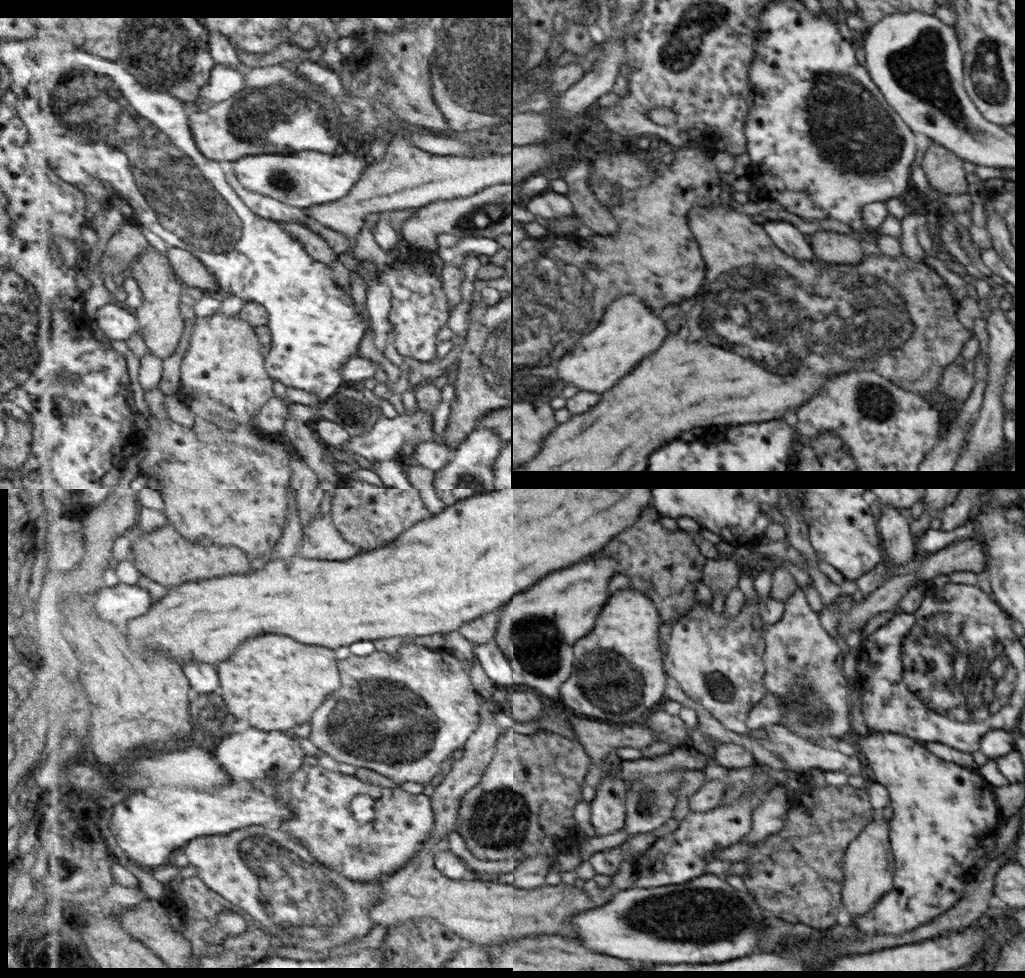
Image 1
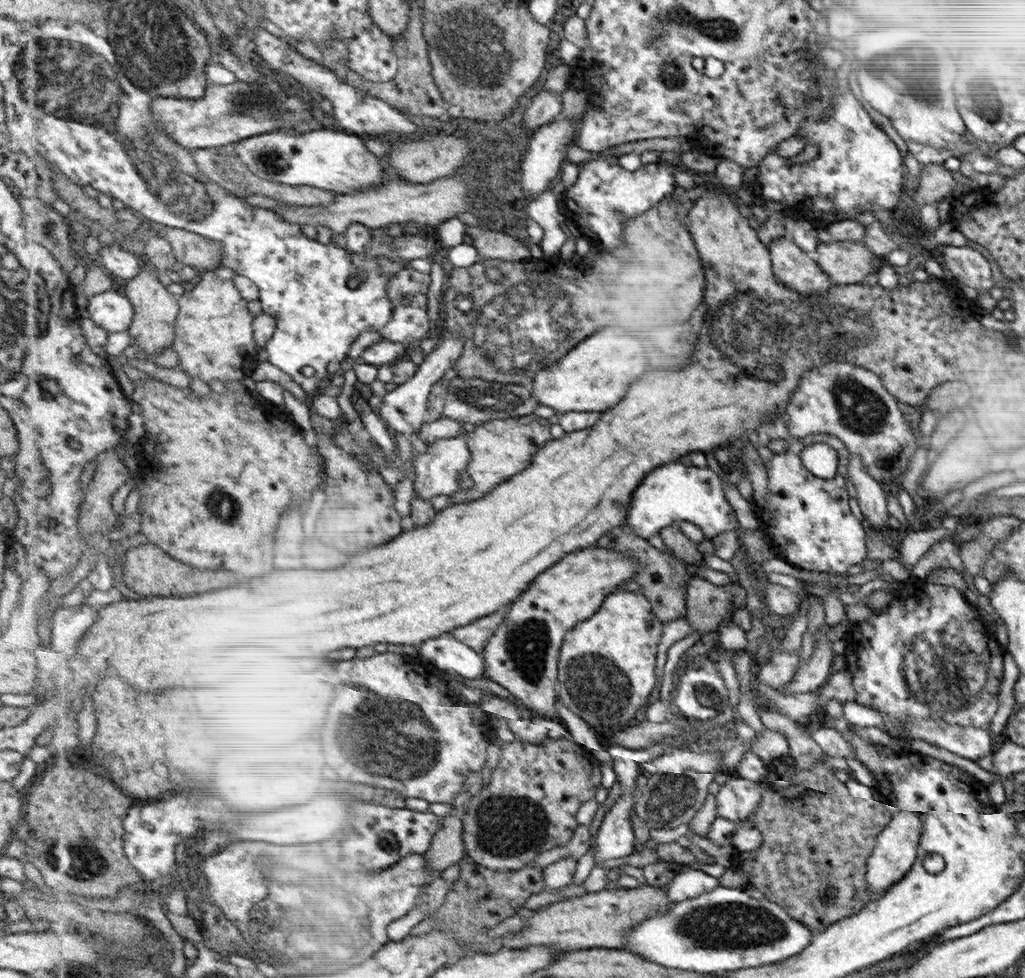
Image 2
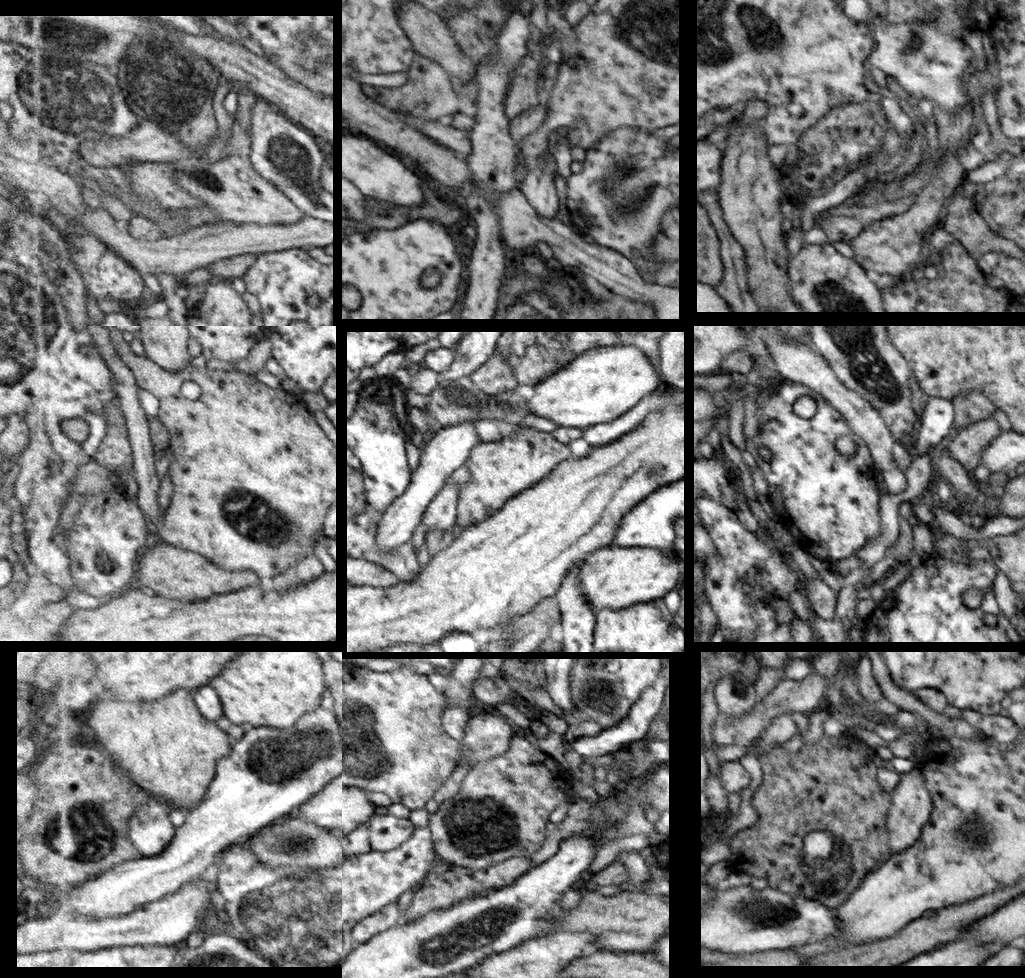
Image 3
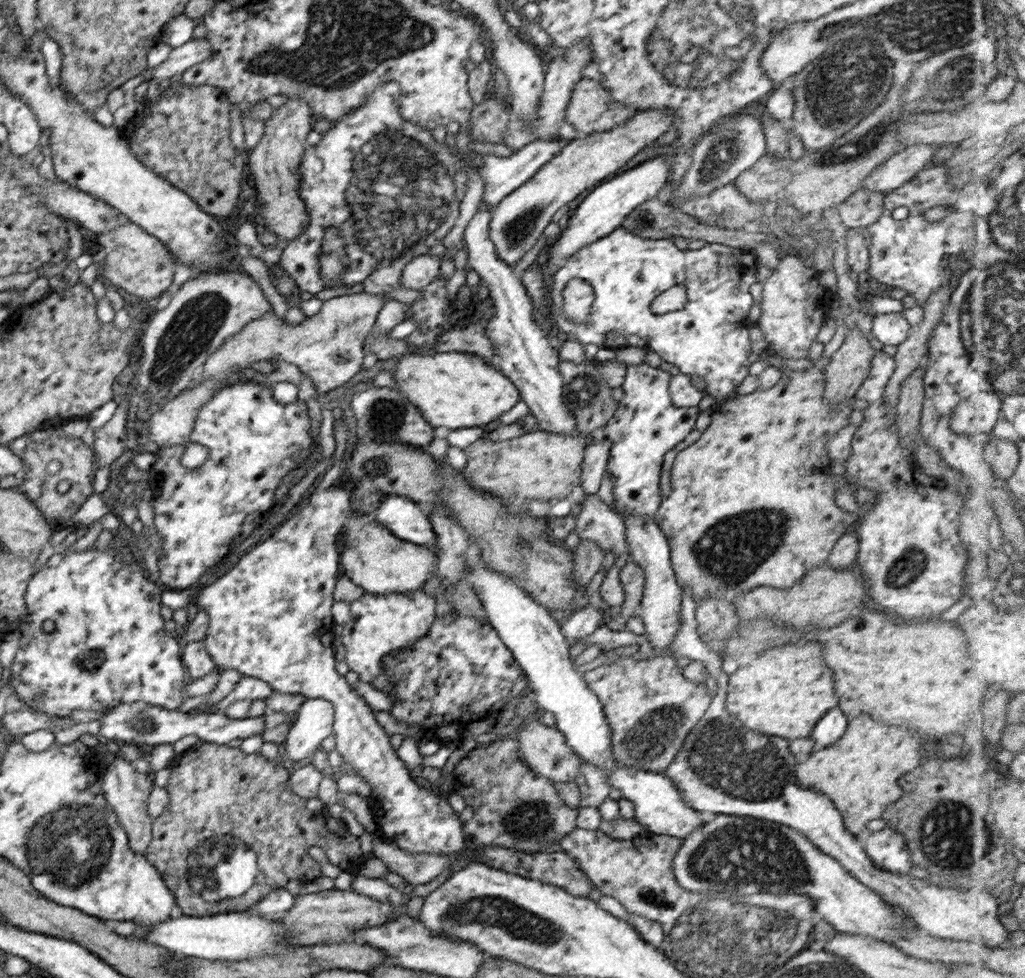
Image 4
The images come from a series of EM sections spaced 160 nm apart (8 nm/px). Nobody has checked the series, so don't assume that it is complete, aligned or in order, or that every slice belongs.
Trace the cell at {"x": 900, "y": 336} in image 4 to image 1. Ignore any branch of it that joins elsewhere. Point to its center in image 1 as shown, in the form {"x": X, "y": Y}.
{"x": 117, "y": 323}

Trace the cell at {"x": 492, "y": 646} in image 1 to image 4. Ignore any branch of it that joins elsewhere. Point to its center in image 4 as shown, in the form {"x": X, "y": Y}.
{"x": 580, "y": 623}

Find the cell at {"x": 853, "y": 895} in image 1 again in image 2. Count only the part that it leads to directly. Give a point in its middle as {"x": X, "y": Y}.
{"x": 896, "y": 855}

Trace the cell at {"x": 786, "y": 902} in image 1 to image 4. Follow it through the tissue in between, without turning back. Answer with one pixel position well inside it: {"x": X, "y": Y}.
{"x": 219, "y": 799}

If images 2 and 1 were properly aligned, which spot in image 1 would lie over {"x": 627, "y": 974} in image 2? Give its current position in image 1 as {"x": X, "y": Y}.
{"x": 612, "y": 964}

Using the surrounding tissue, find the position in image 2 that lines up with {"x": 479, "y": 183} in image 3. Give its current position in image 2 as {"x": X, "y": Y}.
{"x": 469, "y": 187}

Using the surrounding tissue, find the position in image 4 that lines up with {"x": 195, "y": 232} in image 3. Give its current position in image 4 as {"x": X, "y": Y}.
{"x": 820, "y": 216}

